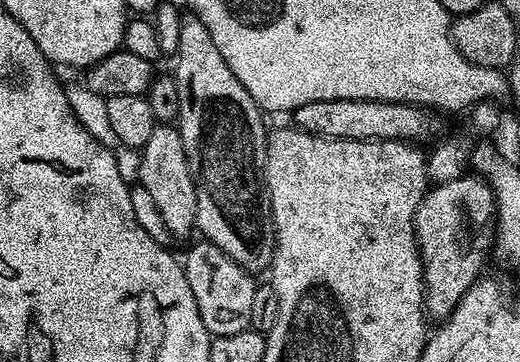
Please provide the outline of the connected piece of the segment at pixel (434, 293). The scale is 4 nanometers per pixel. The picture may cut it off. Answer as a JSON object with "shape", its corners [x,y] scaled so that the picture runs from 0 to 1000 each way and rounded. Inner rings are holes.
{"shape":[[[890,481],[856,511],[825,517],[800,583],[800,680],[815,740],[815,856],[838,890],[860,884],[888,812],[925,771],[931,704],[950,685],[954,544],[935,500],[908,486]]]}

